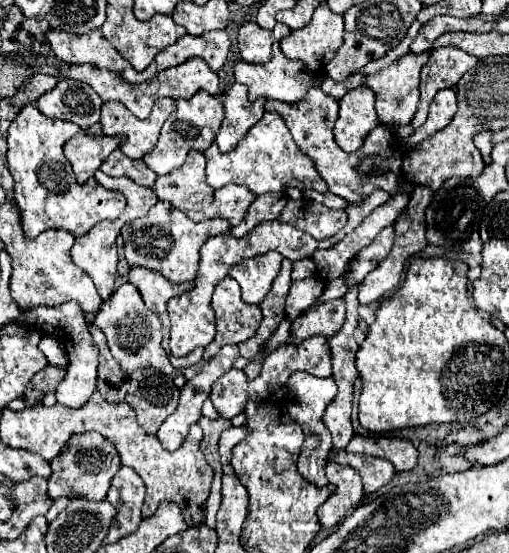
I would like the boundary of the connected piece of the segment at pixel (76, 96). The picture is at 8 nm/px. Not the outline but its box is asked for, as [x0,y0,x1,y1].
[38,78,102,128]

